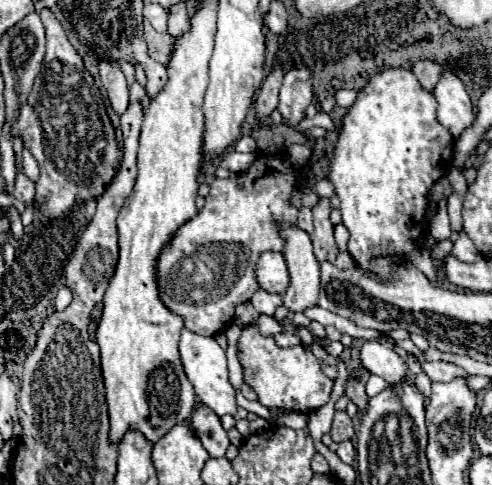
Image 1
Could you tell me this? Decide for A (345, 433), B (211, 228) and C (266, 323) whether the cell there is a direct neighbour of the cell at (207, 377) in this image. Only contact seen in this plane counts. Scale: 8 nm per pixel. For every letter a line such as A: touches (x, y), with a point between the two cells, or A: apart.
A: apart
B: touches (198, 333)
C: apart

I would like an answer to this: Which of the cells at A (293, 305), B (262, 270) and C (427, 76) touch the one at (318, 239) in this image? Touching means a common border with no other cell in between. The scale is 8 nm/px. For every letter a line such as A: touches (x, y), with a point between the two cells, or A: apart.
A: touches (312, 249)
B: apart
C: apart

